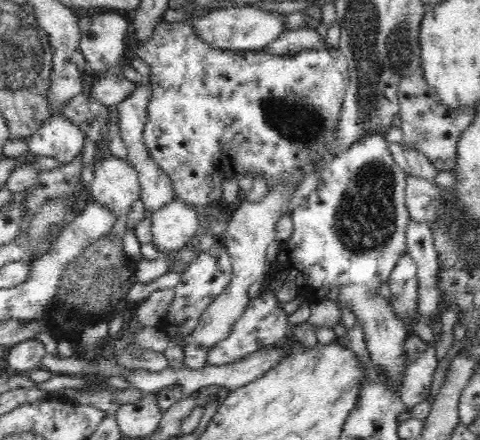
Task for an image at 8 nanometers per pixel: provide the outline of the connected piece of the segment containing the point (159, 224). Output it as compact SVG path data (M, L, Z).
M180 198L149 214L153 243L158 251L176 251L198 241L199 217L192 205Z

